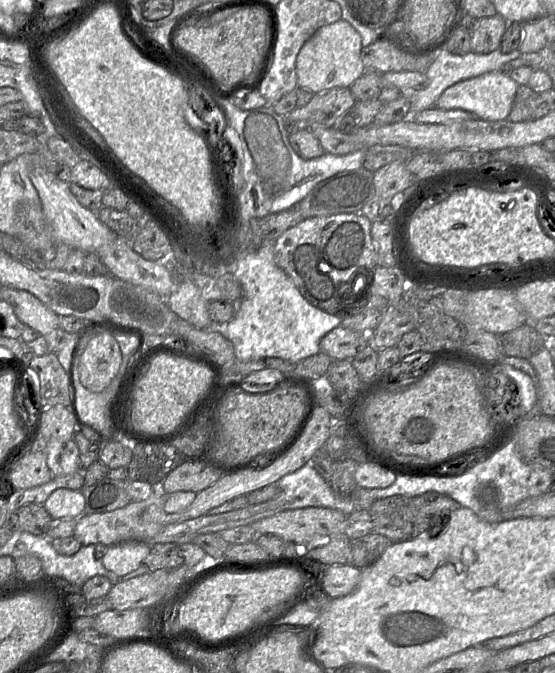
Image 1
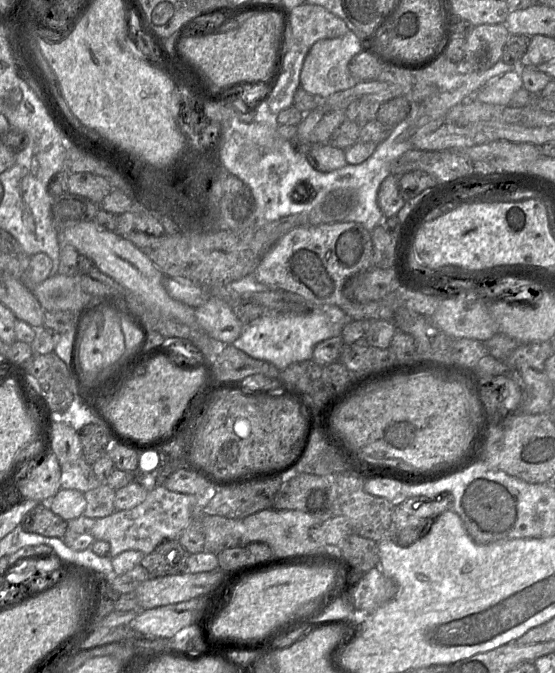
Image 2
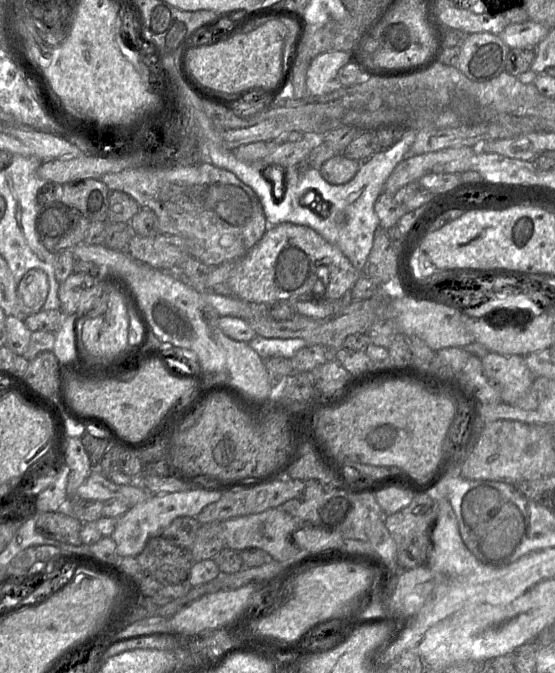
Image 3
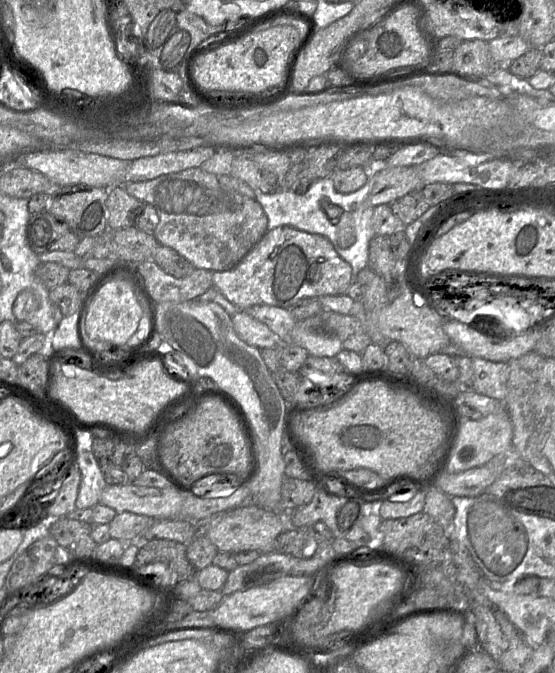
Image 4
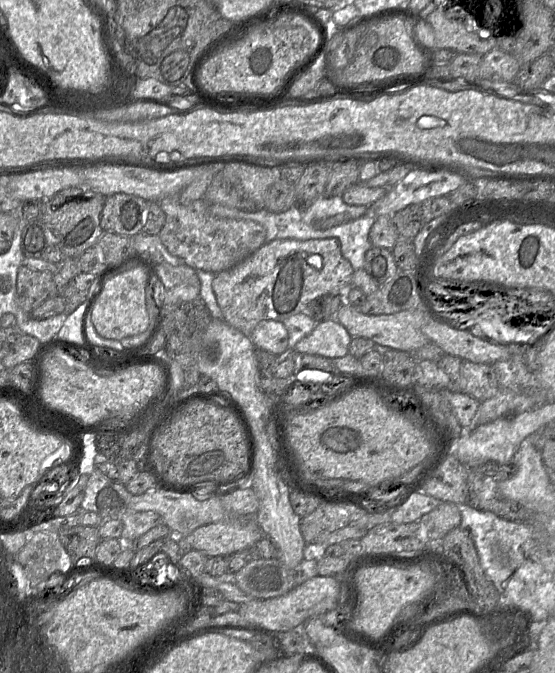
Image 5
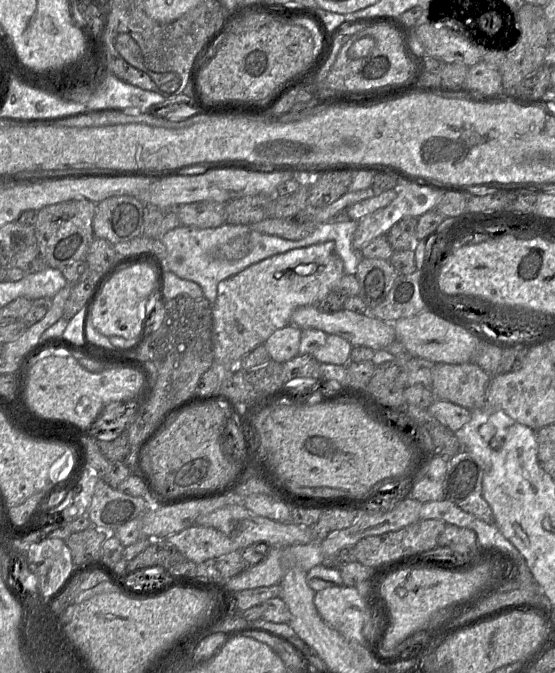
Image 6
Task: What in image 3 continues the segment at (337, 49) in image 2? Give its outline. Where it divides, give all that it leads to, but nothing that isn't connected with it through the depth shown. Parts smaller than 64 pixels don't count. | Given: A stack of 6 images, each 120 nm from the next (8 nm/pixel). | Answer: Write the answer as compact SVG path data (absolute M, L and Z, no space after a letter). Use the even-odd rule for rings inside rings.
M328 51L317 55L307 71L308 94L321 96L337 88L338 71L347 63L349 51Z

